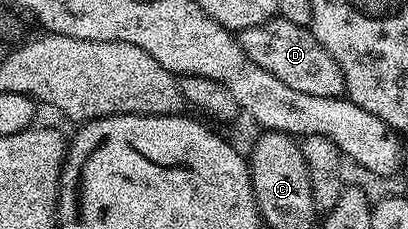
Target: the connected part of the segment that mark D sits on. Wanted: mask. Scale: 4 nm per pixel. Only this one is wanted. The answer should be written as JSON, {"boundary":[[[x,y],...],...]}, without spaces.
{"boundary":[[[275,17],[252,29],[237,32],[237,37],[240,49],[244,49],[253,63],[260,65],[260,69],[268,69],[272,77],[280,77],[284,85],[299,93],[312,93],[312,97],[339,97],[346,90],[340,65],[336,65],[332,53],[316,41],[309,27],[292,25],[292,21]]]}

